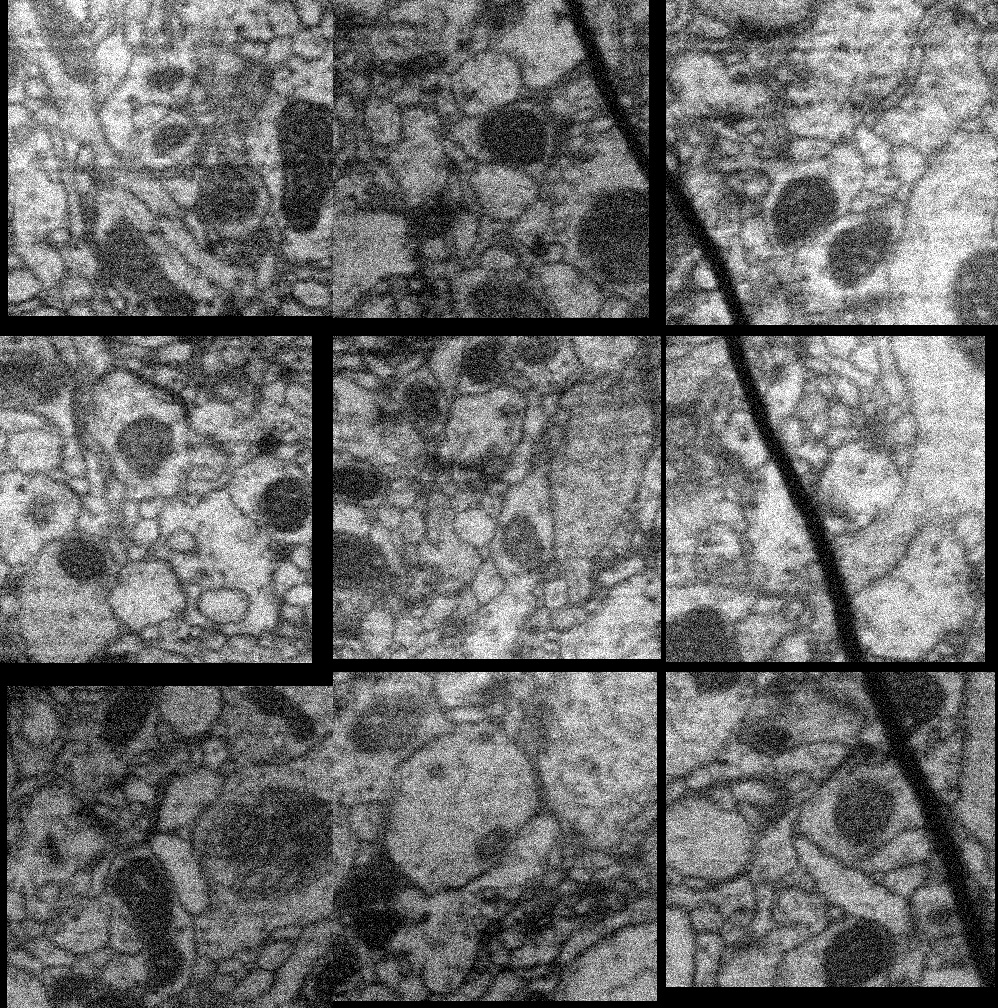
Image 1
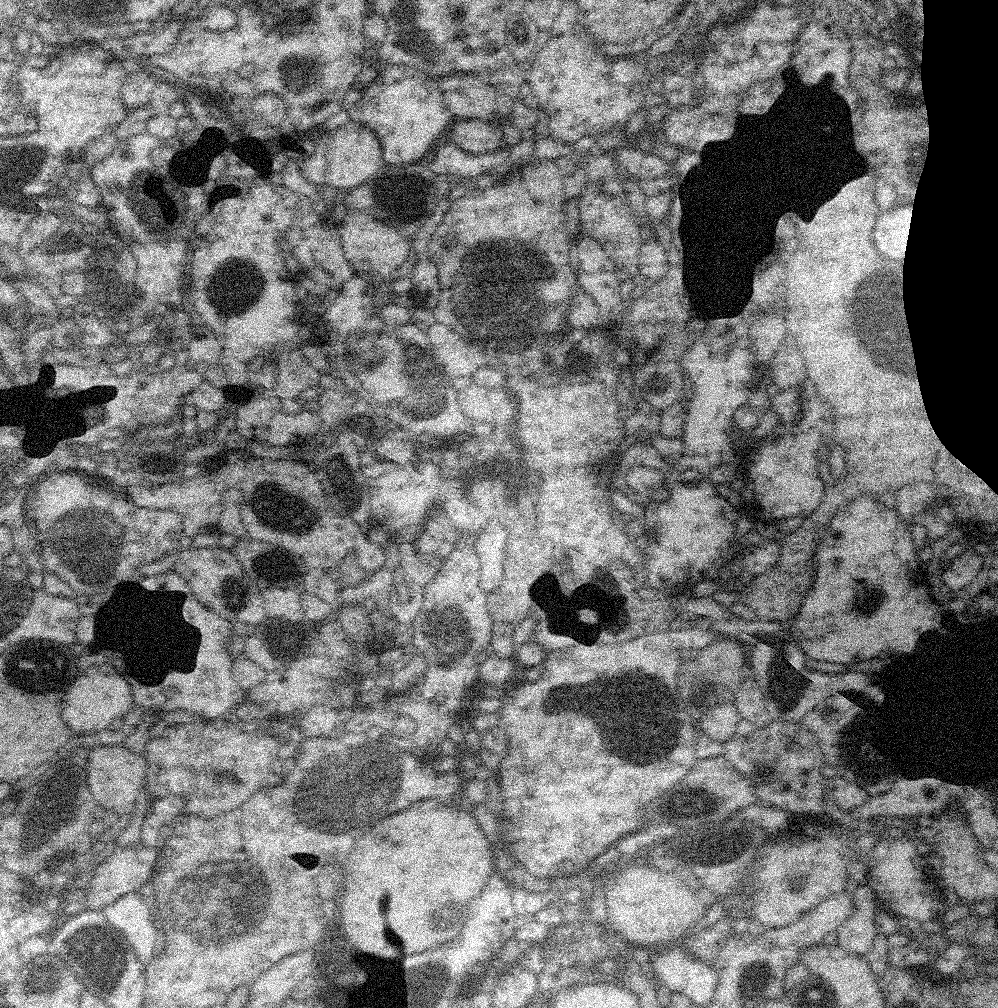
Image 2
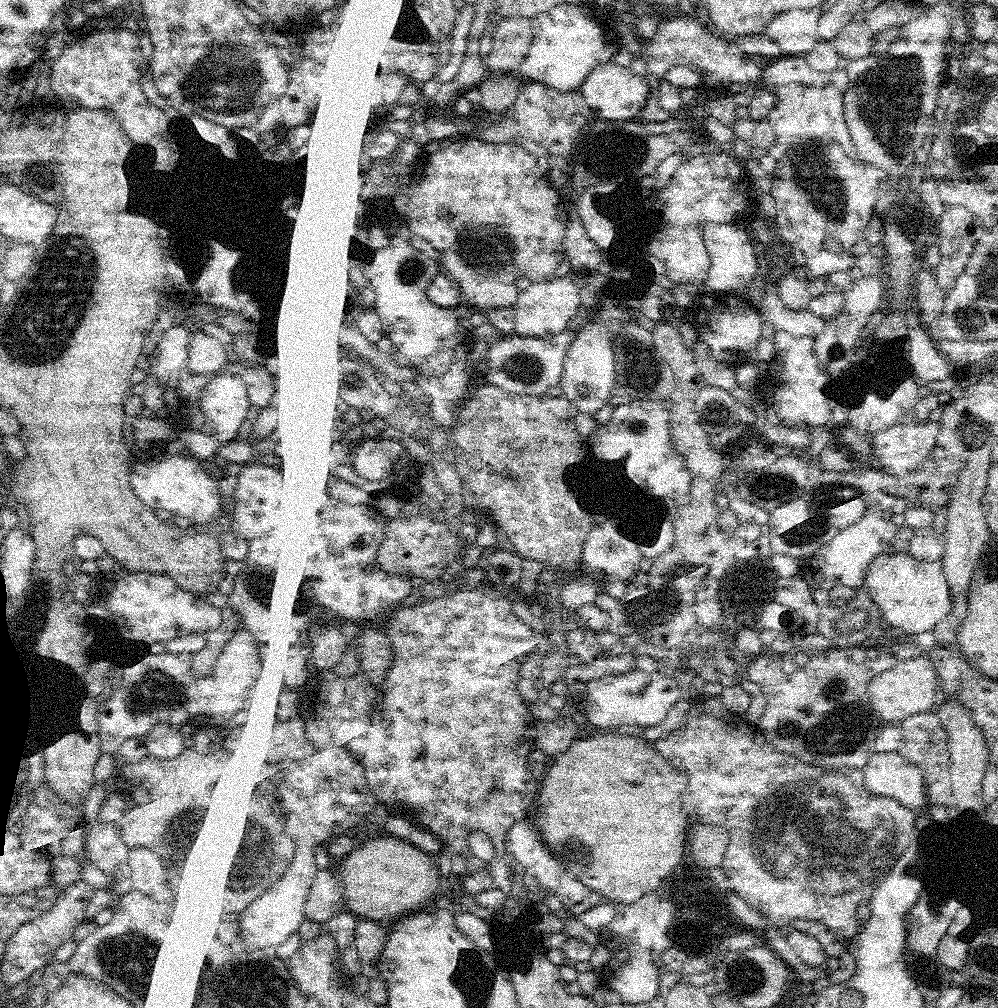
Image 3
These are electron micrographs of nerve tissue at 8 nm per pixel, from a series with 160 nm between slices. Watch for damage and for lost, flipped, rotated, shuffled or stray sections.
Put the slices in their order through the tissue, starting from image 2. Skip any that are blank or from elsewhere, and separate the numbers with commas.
2, 1, 3

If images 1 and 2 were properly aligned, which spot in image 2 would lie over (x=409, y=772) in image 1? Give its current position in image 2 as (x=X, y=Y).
(x=364, y=842)

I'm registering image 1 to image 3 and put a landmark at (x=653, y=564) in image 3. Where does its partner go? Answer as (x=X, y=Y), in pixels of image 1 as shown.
(x=480, y=553)

